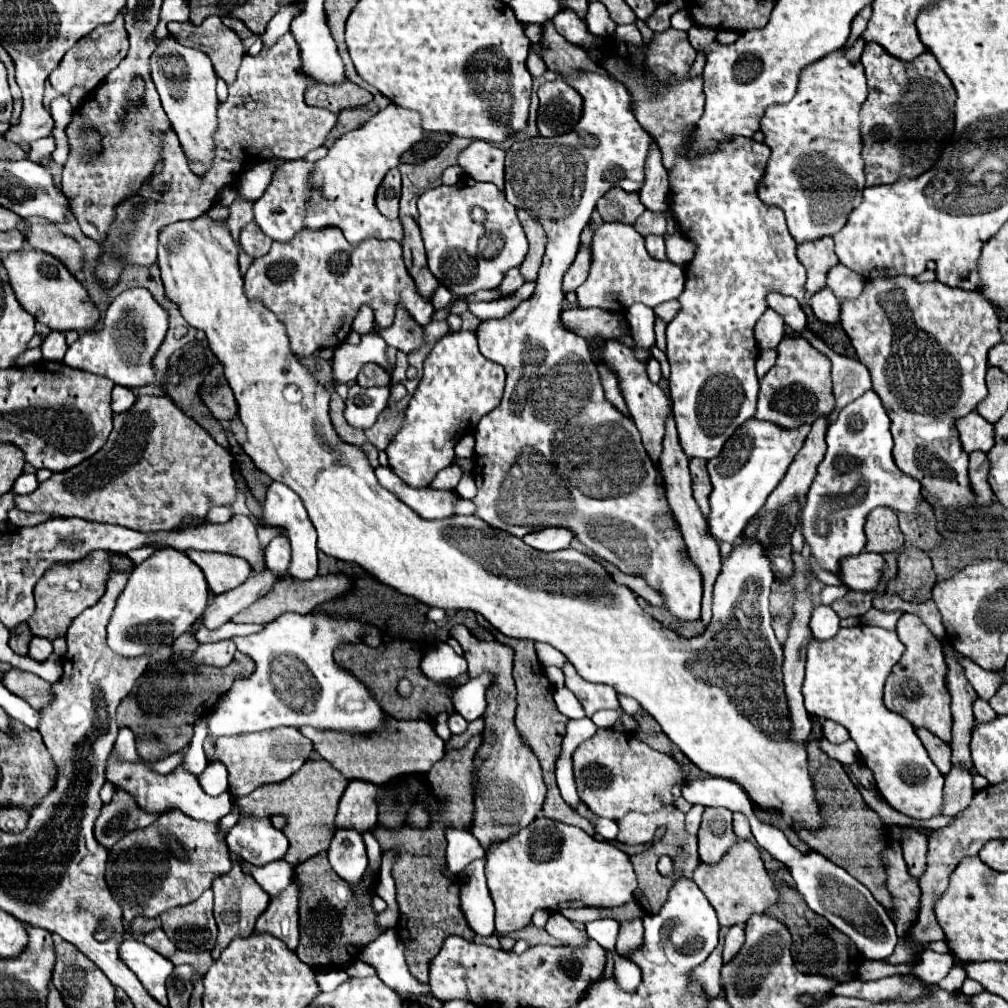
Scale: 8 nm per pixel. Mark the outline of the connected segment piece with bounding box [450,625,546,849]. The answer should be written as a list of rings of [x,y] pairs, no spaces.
[[[464,625],[452,627],[450,635],[460,641],[464,659],[468,661],[468,677],[476,679],[482,673],[494,677],[492,687],[488,687],[488,707],[482,715],[484,719],[484,745],[476,753],[474,771],[474,815],[470,833],[488,849],[494,841],[508,839],[510,835],[524,829],[542,809],[546,797],[546,785],[542,781],[542,769],[534,751],[524,743],[520,731],[514,725],[516,713],[516,687],[512,679],[512,659],[514,653],[508,645],[496,641],[476,639]]]

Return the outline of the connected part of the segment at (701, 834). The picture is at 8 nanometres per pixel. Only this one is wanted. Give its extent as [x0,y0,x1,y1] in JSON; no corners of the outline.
[698,807,738,863]

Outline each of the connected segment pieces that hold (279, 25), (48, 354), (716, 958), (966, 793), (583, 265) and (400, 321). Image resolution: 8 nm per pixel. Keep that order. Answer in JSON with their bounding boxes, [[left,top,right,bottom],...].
[[260,3,302,47],[42,331,68,361],[692,927,726,997],[942,765,976,815],[564,247,592,293],[380,307,424,353]]

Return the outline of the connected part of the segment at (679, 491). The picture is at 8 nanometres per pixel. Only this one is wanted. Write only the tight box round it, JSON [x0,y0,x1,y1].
[658,415,720,625]

